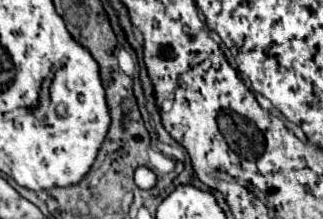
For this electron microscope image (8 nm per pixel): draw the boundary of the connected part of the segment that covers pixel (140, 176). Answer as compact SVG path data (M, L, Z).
M137 168L137 172L135 172L135 184L139 188L151 190L155 186L155 182L157 182L157 176L155 176L153 170L149 170L149 168Z

